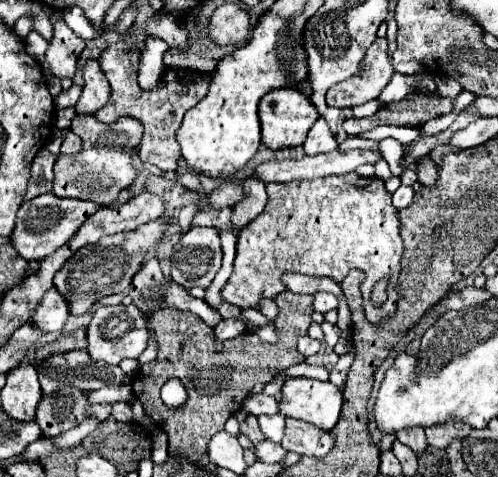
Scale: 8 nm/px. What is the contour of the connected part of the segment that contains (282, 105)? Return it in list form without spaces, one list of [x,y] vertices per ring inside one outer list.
[[[272,89],[266,93],[258,105],[258,117],[262,125],[262,143],[270,149],[282,149],[282,147],[296,147],[306,141],[308,129],[316,121],[316,107],[298,91],[298,89]]]

